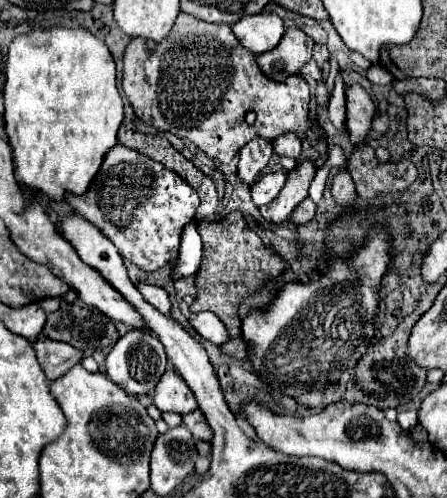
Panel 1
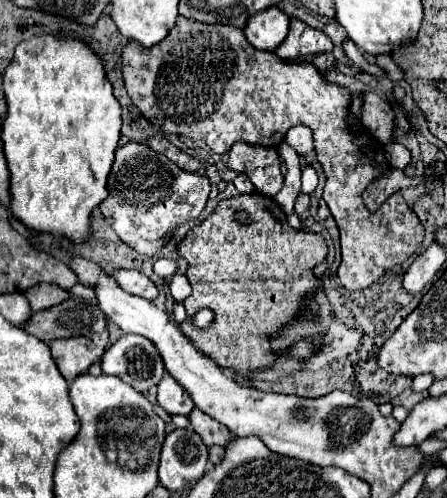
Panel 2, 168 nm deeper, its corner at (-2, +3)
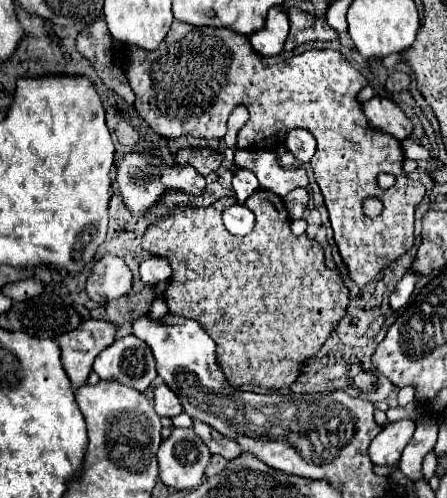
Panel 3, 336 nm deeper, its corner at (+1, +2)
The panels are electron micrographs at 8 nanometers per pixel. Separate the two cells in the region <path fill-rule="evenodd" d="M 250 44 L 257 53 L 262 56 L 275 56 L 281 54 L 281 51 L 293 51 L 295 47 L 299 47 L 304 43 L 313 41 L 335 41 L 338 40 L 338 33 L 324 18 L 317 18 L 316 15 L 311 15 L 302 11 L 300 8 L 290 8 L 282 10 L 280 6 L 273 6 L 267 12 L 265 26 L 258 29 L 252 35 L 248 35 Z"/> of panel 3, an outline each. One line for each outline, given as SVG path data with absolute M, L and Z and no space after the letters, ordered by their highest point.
M273 6L267 12L265 26L252 35L248 35L250 44L262 56L275 56L284 50L285 40L289 34L290 24L286 10Z
M290 8L286 10L289 18L290 30L285 40L284 51L293 51L304 43L313 41L335 41L338 40L338 33L324 18L317 18L302 11L300 8Z

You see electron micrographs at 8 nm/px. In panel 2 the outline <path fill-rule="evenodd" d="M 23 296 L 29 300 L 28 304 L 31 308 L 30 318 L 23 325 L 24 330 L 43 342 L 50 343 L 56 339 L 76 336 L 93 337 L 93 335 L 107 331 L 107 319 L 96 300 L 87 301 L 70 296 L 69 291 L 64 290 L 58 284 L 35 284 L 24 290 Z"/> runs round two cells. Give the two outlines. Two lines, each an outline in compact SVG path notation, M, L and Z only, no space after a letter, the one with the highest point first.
M41 283L24 290L23 296L29 300L31 313L50 308L70 297L70 293L58 284Z
M70 296L50 308L31 313L24 330L50 343L56 339L76 336L93 337L107 331L107 319L97 301Z

